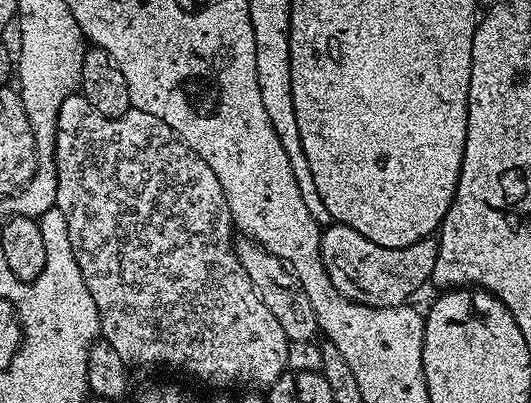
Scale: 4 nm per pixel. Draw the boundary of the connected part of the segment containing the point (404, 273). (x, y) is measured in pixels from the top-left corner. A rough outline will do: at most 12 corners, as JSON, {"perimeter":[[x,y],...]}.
{"perimeter":[[353,228],[319,235],[341,296],[373,308],[410,303],[432,281],[439,243],[381,248]]}

